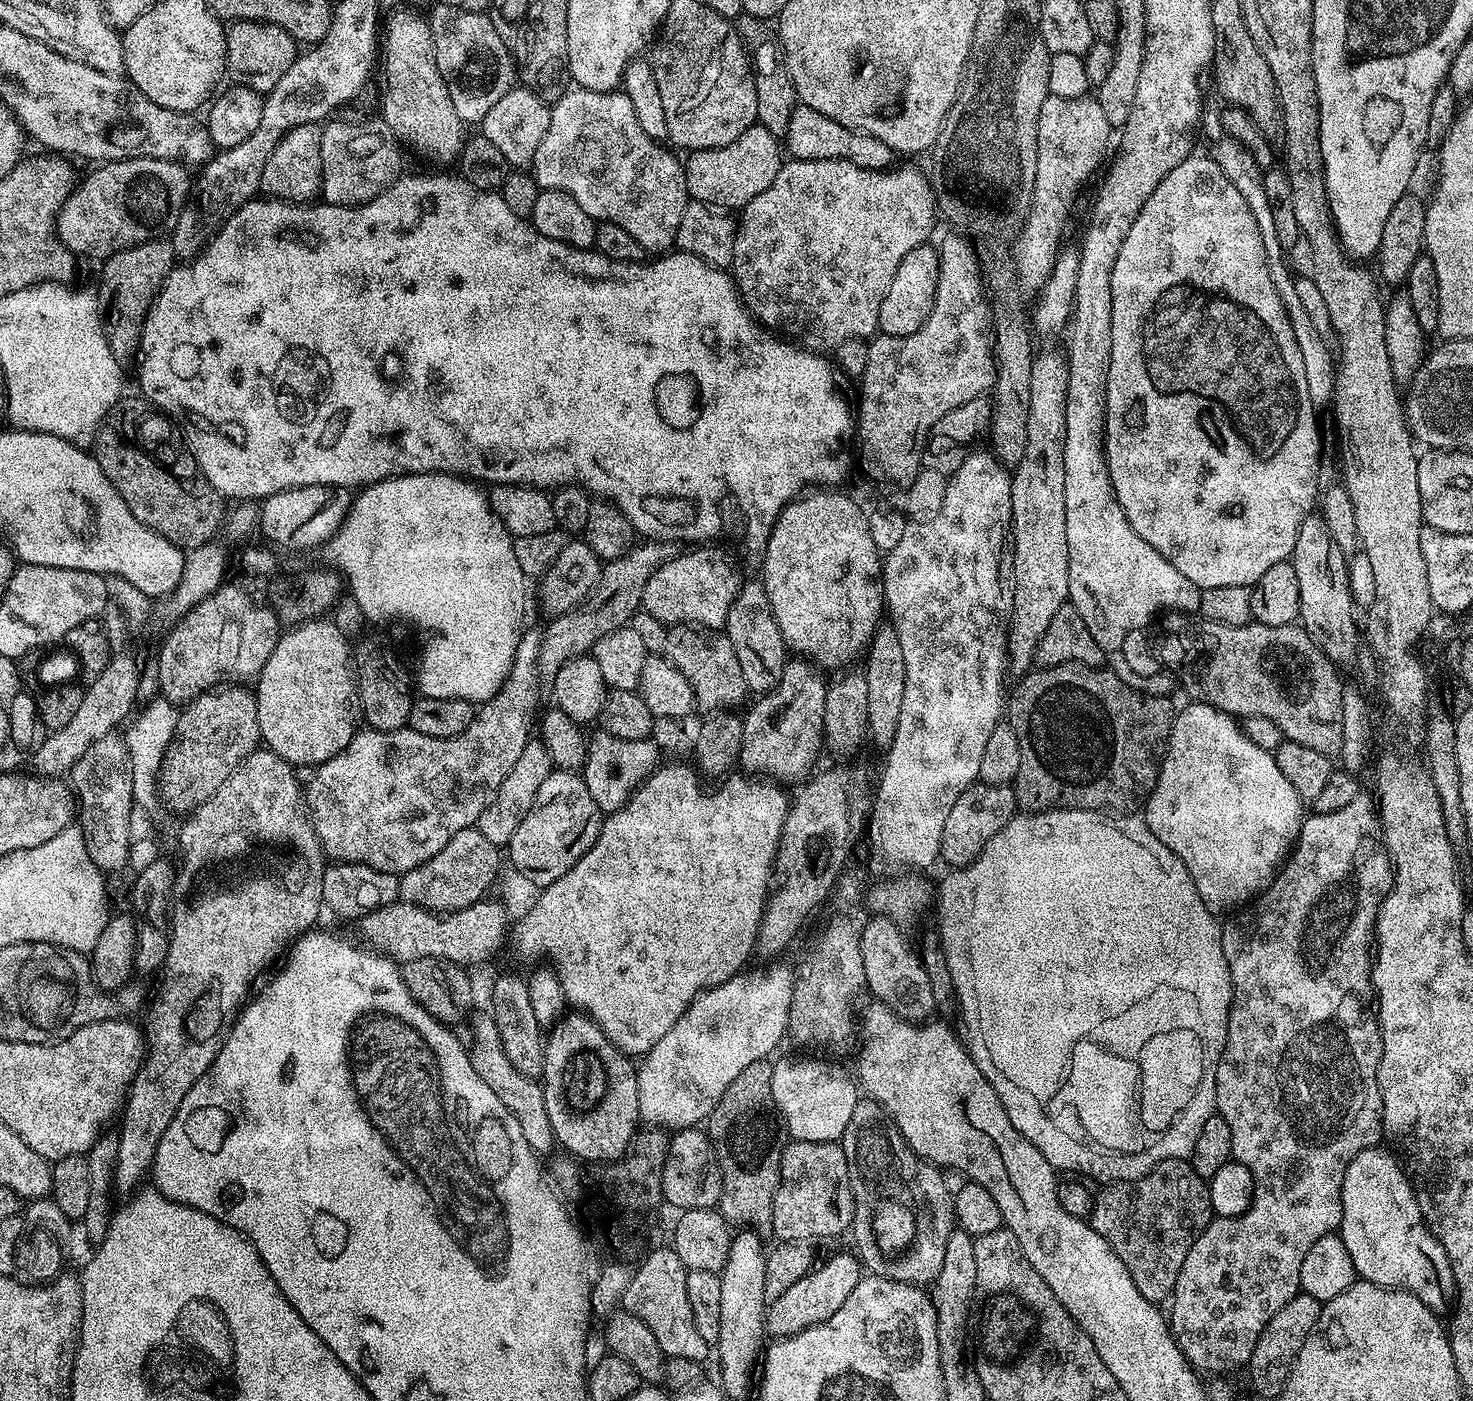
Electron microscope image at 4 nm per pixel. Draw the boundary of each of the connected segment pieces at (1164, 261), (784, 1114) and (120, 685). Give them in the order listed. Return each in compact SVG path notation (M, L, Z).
M1193 154L1188 156L1162 182L1158 182L1158 190L1146 198L1146 206L1134 218L1134 226L1130 226L1130 234L1126 234L1126 242L1122 242L1122 251L1118 254L1118 262L1114 262L1114 270L1110 278L1110 298L1112 299L1112 345L1110 346L1110 370L1106 382L1106 418L1104 419L1104 460L1110 470L1110 482L1114 486L1114 494L1134 530L1138 530L1141 538L1146 538L1178 574L1186 574L1190 582L1203 590L1214 586L1251 586L1270 570L1270 566L1278 566L1278 562L1288 560L1291 557L1296 539L1300 533L1302 522L1307 516L1313 515L1318 504L1318 489L1320 484L1320 428L1316 425L1318 409L1310 402L1310 394L1306 390L1306 374L1302 363L1302 353L1298 350L1298 341L1294 339L1294 329L1290 327L1290 318L1286 314L1286 306L1282 306L1282 298L1278 298L1278 290L1274 290L1274 282L1270 282L1270 266L1266 258L1266 246L1262 246L1262 234L1258 234L1258 222L1254 222L1254 214L1250 214L1250 206L1238 194L1234 182L1218 170L1218 166L1212 161L1211 155Z
M816 1054L784 1056L772 1065L772 1089L776 1110L792 1140L830 1144L843 1137L850 1126L850 1114L858 1102L858 1084L853 1073L832 1060L819 1060Z
M128 654L113 655L112 661L102 670L102 674L91 681L92 685L84 688L82 706L78 706L78 714L66 722L66 726L55 729L48 737L37 743L31 757L30 765L37 777L60 778L71 773L73 766L81 760L86 752L104 736L113 735L116 727L133 715L132 707L138 704L138 680L140 669Z

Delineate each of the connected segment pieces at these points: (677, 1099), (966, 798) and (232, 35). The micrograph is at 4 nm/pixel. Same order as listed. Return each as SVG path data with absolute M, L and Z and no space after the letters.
M772 962L769 968L756 968L753 972L751 972L751 970L742 971L734 978L730 978L726 982L719 984L717 988L710 988L701 992L700 995L692 1001L690 1007L682 1014L682 1018L678 1018L678 1022L674 1022L672 1029L639 1061L636 1074L638 1078L638 1106L640 1107L640 1119L645 1125L661 1126L660 1124L662 1124L668 1128L672 1128L671 1130L694 1128L701 1125L704 1121L707 1121L708 1115L714 1110L714 1106L717 1105L717 1102L721 1100L722 1094L729 1088L730 1083L734 1082L734 1078L738 1078L738 1074L742 1074L742 1070L746 1070L746 1066L750 1066L750 1062L767 1060L773 1055L771 1052L779 1046L780 1039L785 1039L788 1031L790 1008L798 981L798 976L795 971L792 973L786 965L776 963L780 962Z
M983 782L971 784L962 794L962 798L954 802L949 816L946 817L940 843L940 860L952 868L966 867L974 862L974 858L978 858L978 854L982 854L982 850L986 850L986 842L990 842L990 838L994 838L994 834L998 834L998 830L1002 830L1002 826L1006 826L1006 822L1010 822L1010 818L1017 815L1017 812L1015 787Z
M233 20L227 25L224 41L224 62L233 85L267 94L278 86L282 74L290 70L298 55L298 42L284 28L257 20Z

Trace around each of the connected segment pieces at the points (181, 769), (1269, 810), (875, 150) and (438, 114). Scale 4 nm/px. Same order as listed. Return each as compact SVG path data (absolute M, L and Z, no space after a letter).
M240 682L211 688L183 705L175 739L164 758L160 784L163 793L178 808L197 808L230 778L240 764L257 751L261 743L256 693Z
M1188 702L1184 709L1181 707L1177 711L1176 719L1172 722L1172 733L1168 739L1168 754L1164 757L1164 763L1160 765L1158 782L1150 794L1148 803L1142 809L1142 818L1148 823L1148 829L1154 834L1154 838L1158 838L1158 842L1162 842L1162 846L1174 850L1174 854L1178 854L1178 858L1184 860L1186 870L1190 870L1190 878L1194 878L1194 886L1198 890L1202 902L1206 902L1206 906L1211 912L1223 914L1227 908L1236 910L1255 901L1256 897L1269 888L1272 881L1276 879L1278 869L1288 859L1296 839L1300 836L1300 826L1304 823L1306 815L1306 809L1303 807L1305 808L1305 805L1302 803L1300 795L1296 793L1294 786L1290 786L1286 774L1282 774L1282 770L1278 770L1275 755L1260 749L1242 730L1237 717L1229 716L1228 713L1209 704Z
M797 103L794 114L790 116L786 152L797 160L845 160L875 172L891 169L894 159L893 150L886 146L886 142L865 132L858 132L855 128L842 126L842 122L834 122L834 118L826 118L826 114L818 114L818 110L802 103Z
M408 8L390 13L388 21L382 24L382 64L383 60L382 119L390 126L393 137L409 140L436 160L455 161L464 147L466 125L458 110L454 110L454 102L450 102L446 82L436 65L431 23Z

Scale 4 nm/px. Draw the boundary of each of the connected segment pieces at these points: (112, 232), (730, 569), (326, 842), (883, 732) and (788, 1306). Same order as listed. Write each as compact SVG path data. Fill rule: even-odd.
M134 158L133 160L114 160L101 163L84 181L73 187L60 212L56 215L56 237L72 255L77 258L93 256L97 262L129 248L132 244L141 244L171 233L178 222L178 214L184 209L190 191L189 169L175 160L158 158Z
M696 546L693 552L681 551L680 555L671 560L666 566L658 569L650 582L646 584L643 611L654 614L662 623L669 626L674 624L699 624L705 628L723 629L726 618L730 614L730 606L734 606L734 598L742 583L736 564L720 548L716 546Z
M532 628L529 632L525 631L521 635L518 642L518 650L514 654L514 662L510 666L504 685L490 699L483 701L479 705L476 720L470 722L470 726L461 736L455 736L454 738L426 738L426 734L418 734L413 728L409 727L399 728L393 732L357 731L356 737L348 743L346 750L342 750L325 764L319 765L318 772L320 772L320 777L312 784L310 815L315 823L316 832L320 835L320 843L324 845L325 853L336 862L365 864L374 870L403 874L414 870L414 866L422 866L422 862L434 858L434 854L438 854L438 850L442 850L442 846L446 846L446 842L450 842L450 838L454 838L454 834L458 834L458 830L473 827L476 819L482 814L482 810L491 808L492 802L496 799L498 790L502 786L502 782L506 782L506 774L510 774L510 770L514 770L519 756L522 755L522 750L526 750L528 741L533 739L534 725L537 723L538 713L541 711L540 680L542 681L542 632L541 629L539 632L538 629Z
M891 622L881 623L876 629L867 646L867 656L868 665L863 665L862 671L866 678L866 718L870 740L878 744L880 749L887 750L894 742L894 734L902 718L902 697L906 694L906 661L898 642L898 630L894 630Z
M851 1251L840 1252L832 1256L824 1265L813 1267L782 1298L771 1301L766 1308L766 1328L773 1337L796 1336L810 1326L818 1326L826 1322L826 1318L834 1318L838 1310L842 1310L842 1302L854 1294L854 1286L862 1278L862 1265ZM773 1332L773 1333L772 1333Z

